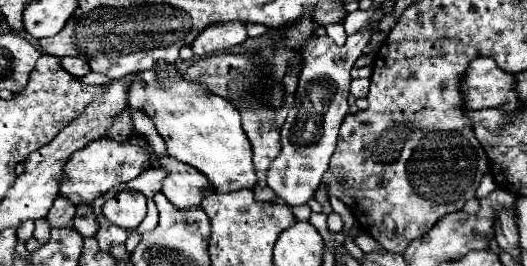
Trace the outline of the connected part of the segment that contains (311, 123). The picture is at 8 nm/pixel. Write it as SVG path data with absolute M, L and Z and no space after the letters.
M369 28L347 38L343 46L337 46L329 36L313 36L303 46L303 70L295 92L295 106L281 128L281 154L267 170L267 186L281 196L289 206L307 204L321 184L323 172L329 168L337 134L343 118L347 116L351 68L369 44Z

